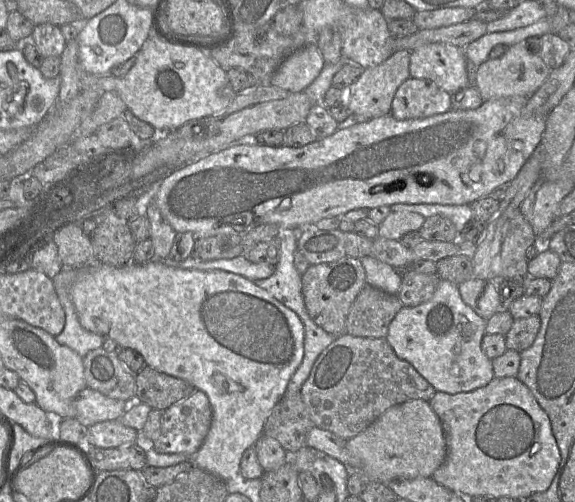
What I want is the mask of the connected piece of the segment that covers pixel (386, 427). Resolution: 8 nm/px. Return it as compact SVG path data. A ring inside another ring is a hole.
M422 399L390 407L366 429L348 439L346 447L360 460L358 471L367 481L386 485L395 480L432 477L447 451L441 422L429 402Z

